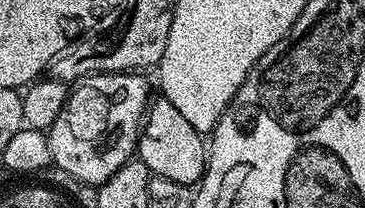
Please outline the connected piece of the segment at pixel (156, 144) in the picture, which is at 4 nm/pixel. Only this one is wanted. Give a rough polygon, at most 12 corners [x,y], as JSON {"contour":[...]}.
{"contour":[[154,99],[136,155],[153,176],[197,186],[207,140]]}

